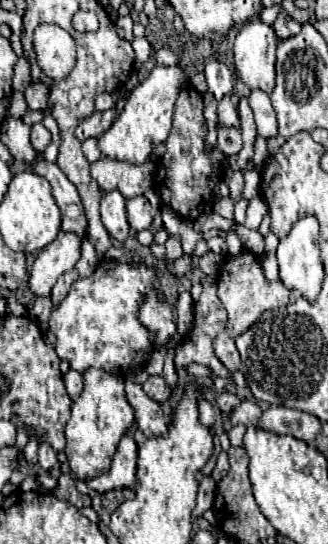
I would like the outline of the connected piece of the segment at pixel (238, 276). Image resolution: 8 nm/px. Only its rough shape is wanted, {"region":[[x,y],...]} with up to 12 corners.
{"region":[[246,248],[226,256],[216,284],[228,312],[214,354],[243,367],[234,338],[266,310],[286,306],[290,290],[266,280]]}

